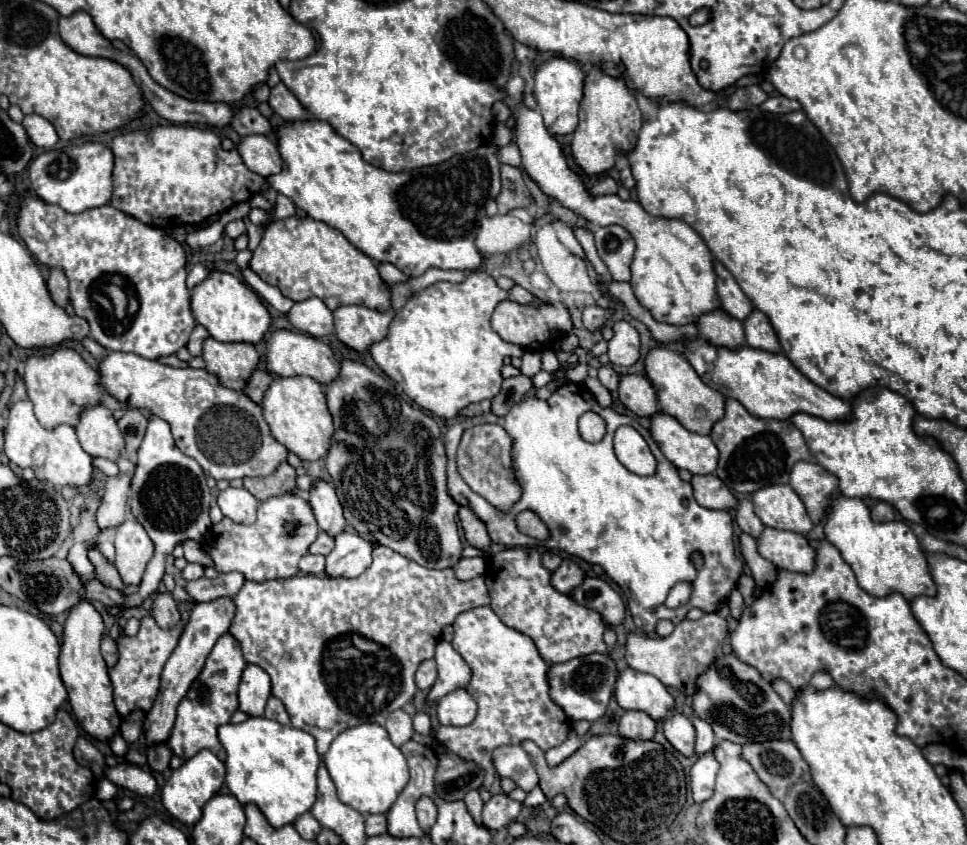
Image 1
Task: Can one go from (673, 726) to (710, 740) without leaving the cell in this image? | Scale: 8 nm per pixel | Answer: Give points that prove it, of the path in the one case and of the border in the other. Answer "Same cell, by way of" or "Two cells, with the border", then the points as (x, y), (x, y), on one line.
Two cells, with the border (692, 717), (692, 723), (694, 724), (694, 729), (696, 730), (696, 740), (694, 749), (695, 755)

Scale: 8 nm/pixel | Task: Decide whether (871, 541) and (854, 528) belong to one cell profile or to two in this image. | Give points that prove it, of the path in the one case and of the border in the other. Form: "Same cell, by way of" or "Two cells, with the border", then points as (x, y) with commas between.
Same cell, by way of (861, 538)

